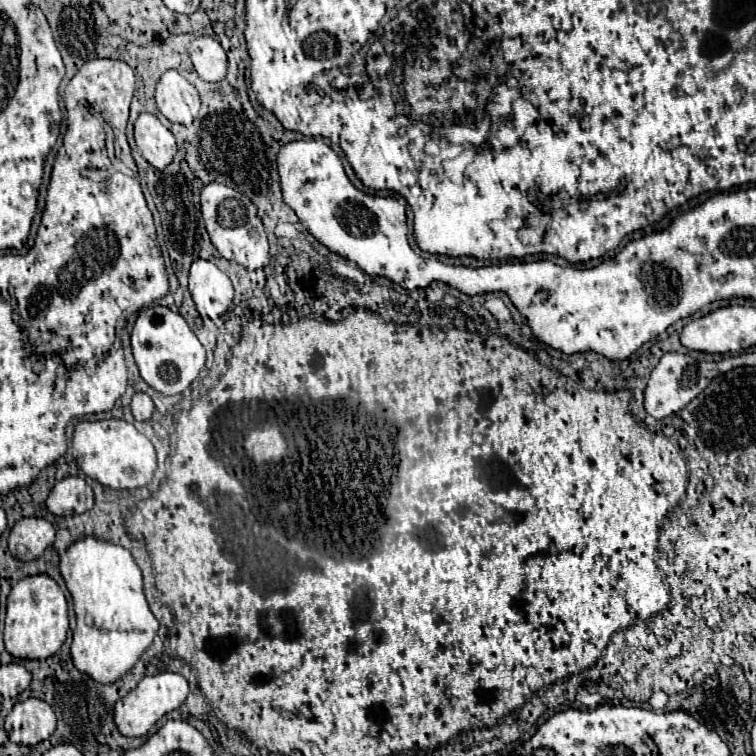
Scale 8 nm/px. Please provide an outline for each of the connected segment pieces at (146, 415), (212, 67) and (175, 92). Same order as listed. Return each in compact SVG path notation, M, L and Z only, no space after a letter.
M137 392L133 396L133 400L131 400L131 412L133 412L133 416L135 416L137 422L149 420L151 414L153 414L153 410L155 410L155 404L153 404L153 400L145 392Z
M199 36L191 42L189 48L191 62L197 74L207 82L219 82L227 74L227 54L221 48L219 40L211 36Z
M167 70L155 88L159 112L173 124L191 126L199 114L199 94L177 70Z

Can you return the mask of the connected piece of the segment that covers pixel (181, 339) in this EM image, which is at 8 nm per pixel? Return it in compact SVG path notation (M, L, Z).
M151 306L139 312L139 318L131 332L133 358L139 366L141 378L157 392L173 396L189 388L205 366L205 348L189 328L185 318L171 312L167 306Z

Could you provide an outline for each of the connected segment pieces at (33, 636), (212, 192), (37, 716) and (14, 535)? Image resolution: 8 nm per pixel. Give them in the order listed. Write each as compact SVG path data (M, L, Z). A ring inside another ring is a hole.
M45 574L27 576L11 588L7 598L7 616L3 630L5 648L11 656L27 660L45 660L59 652L61 644L65 642L67 630L67 600L53 578Z
M211 182L201 190L201 212L211 242L223 258L227 258L229 262L237 262L247 270L261 270L269 264L267 234L257 216L255 204L247 196L223 184Z
M27 698L13 706L5 718L5 732L11 742L35 746L55 732L55 712L39 698Z
M45 518L19 520L9 536L9 552L23 562L39 558L55 540L55 528Z

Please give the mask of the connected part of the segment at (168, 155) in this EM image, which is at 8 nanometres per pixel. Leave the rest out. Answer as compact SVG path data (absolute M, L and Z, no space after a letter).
M147 112L139 114L135 120L135 144L141 156L159 170L167 168L177 152L175 136L159 122L157 116Z

